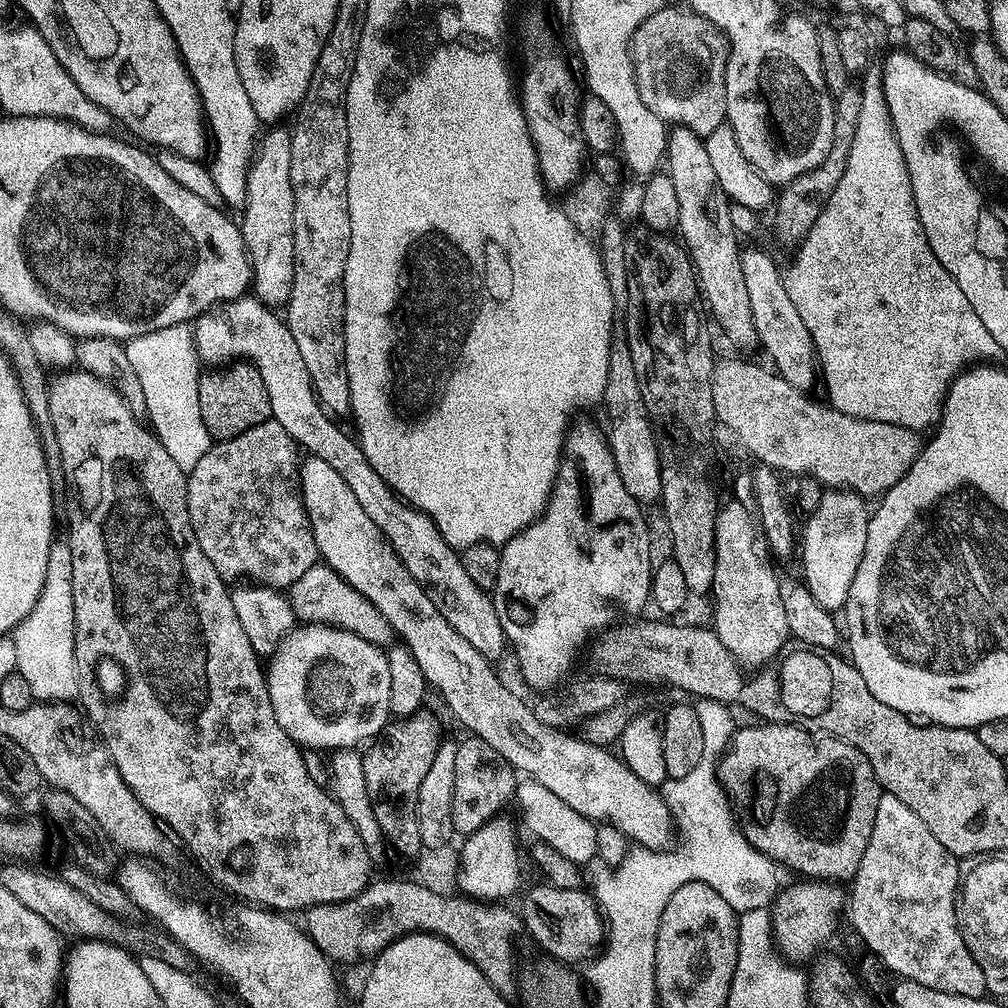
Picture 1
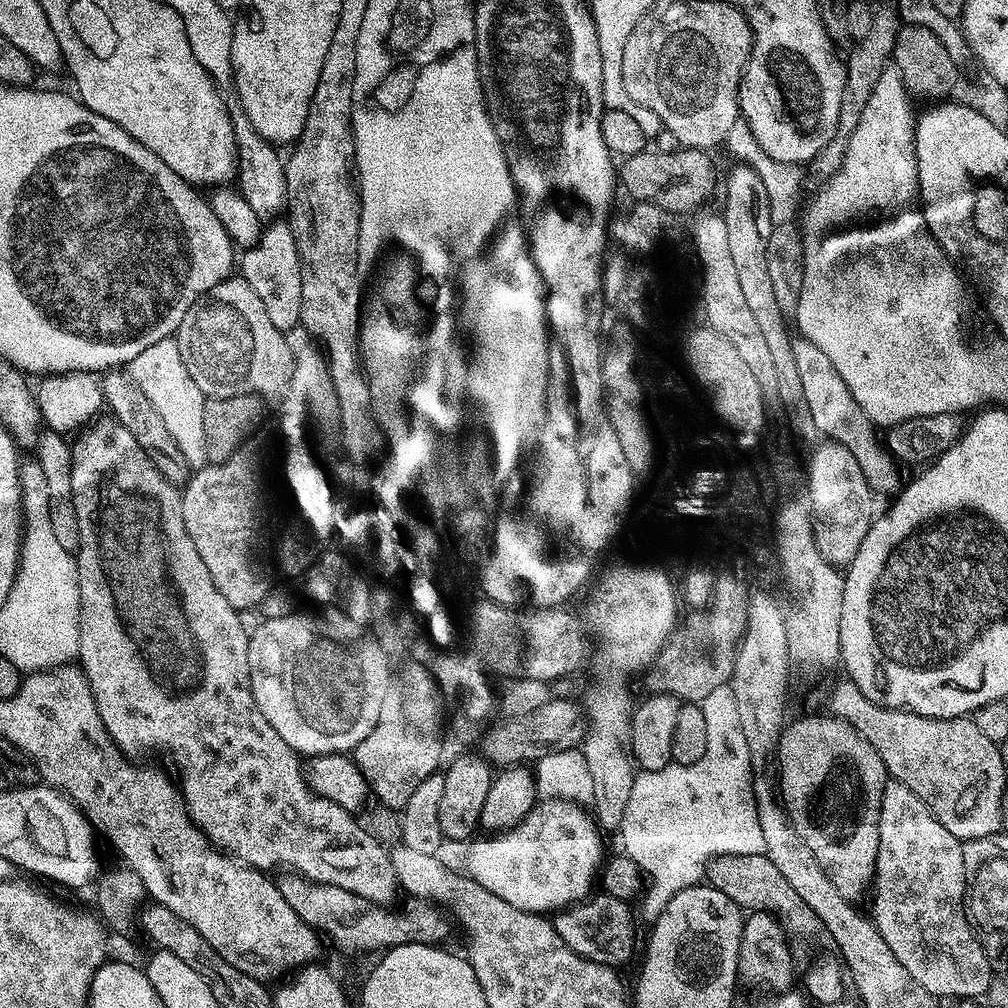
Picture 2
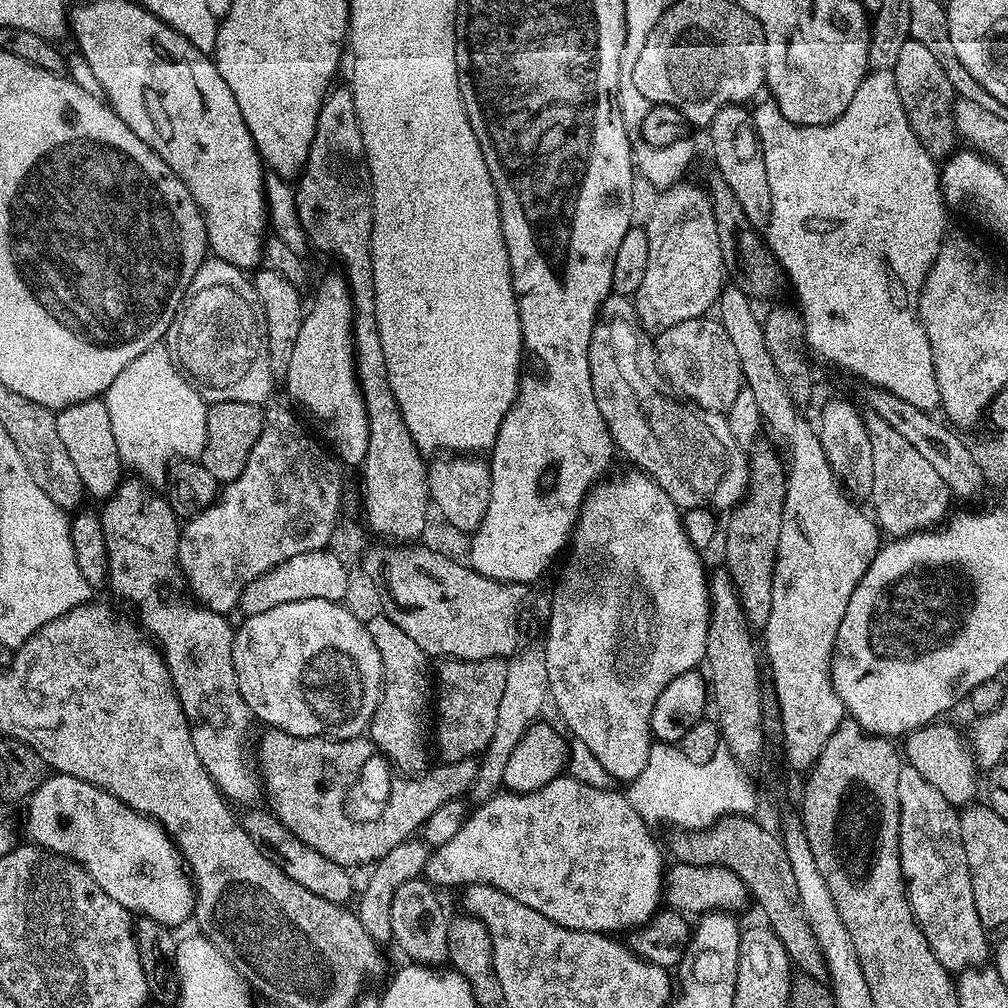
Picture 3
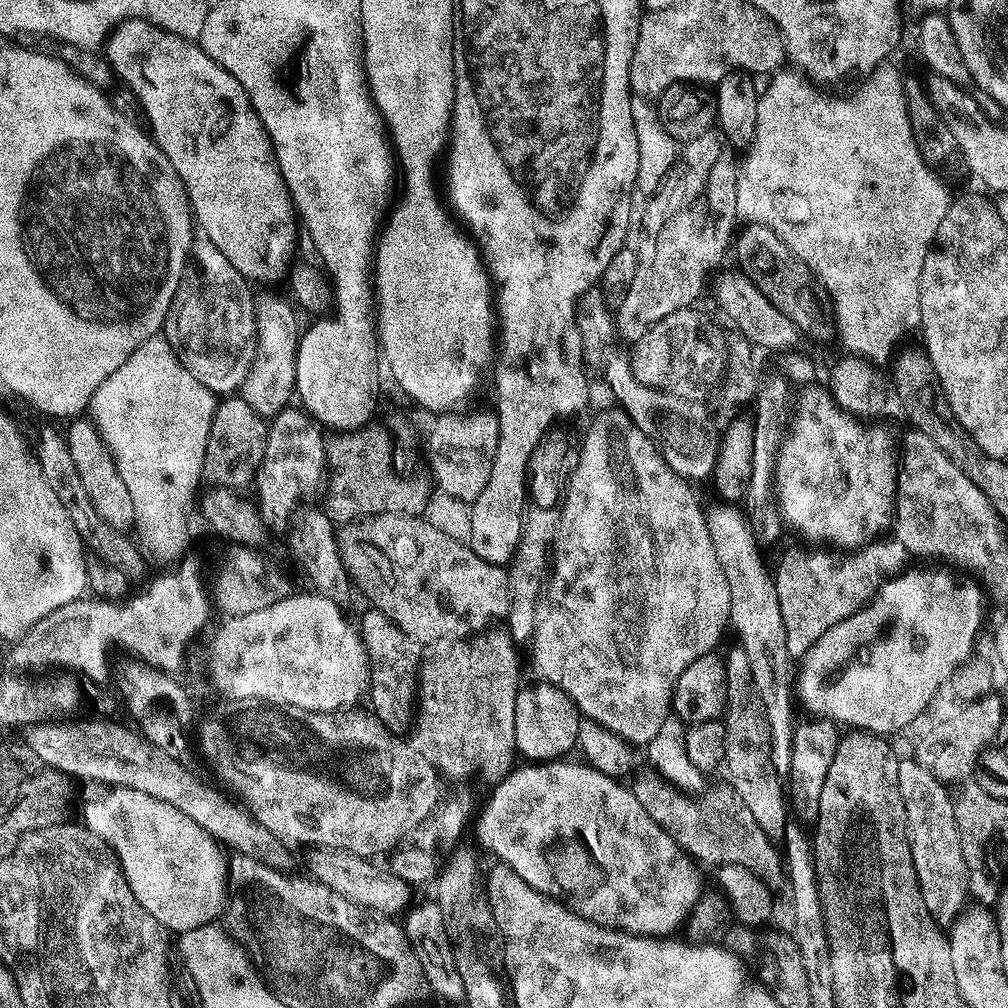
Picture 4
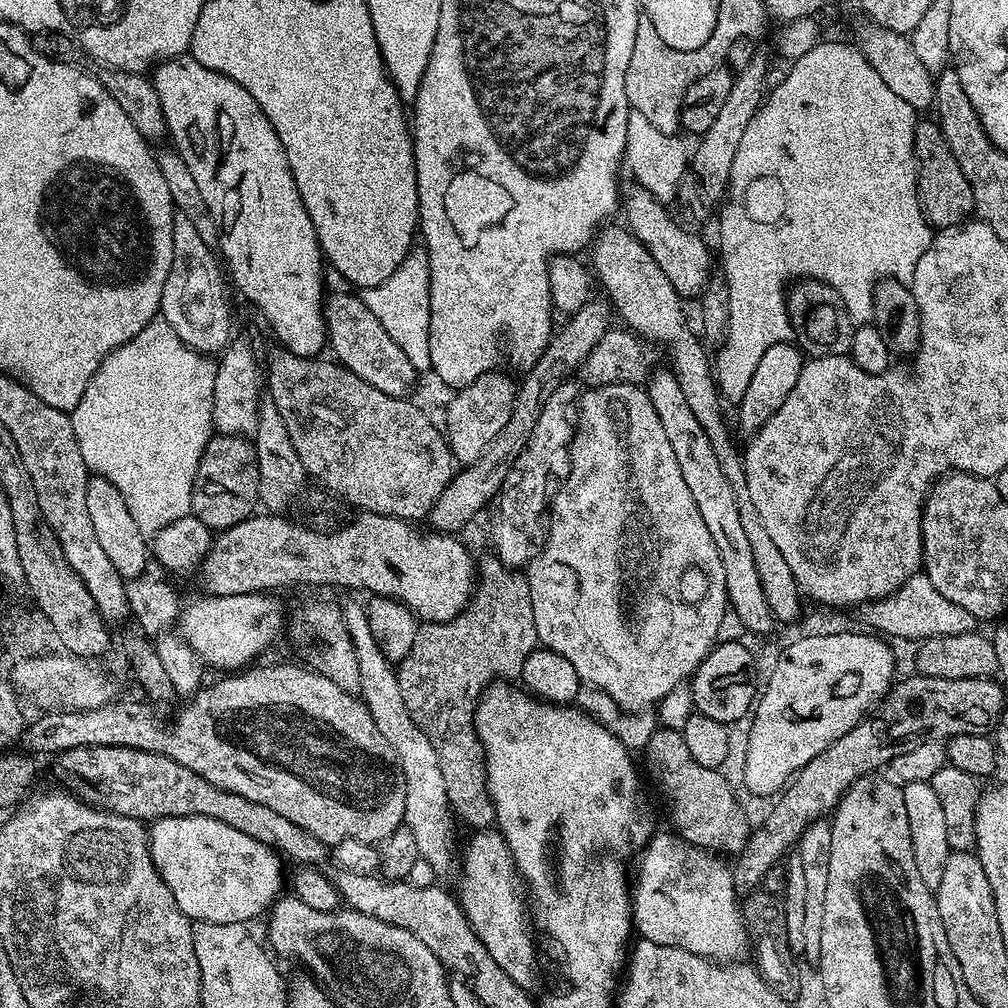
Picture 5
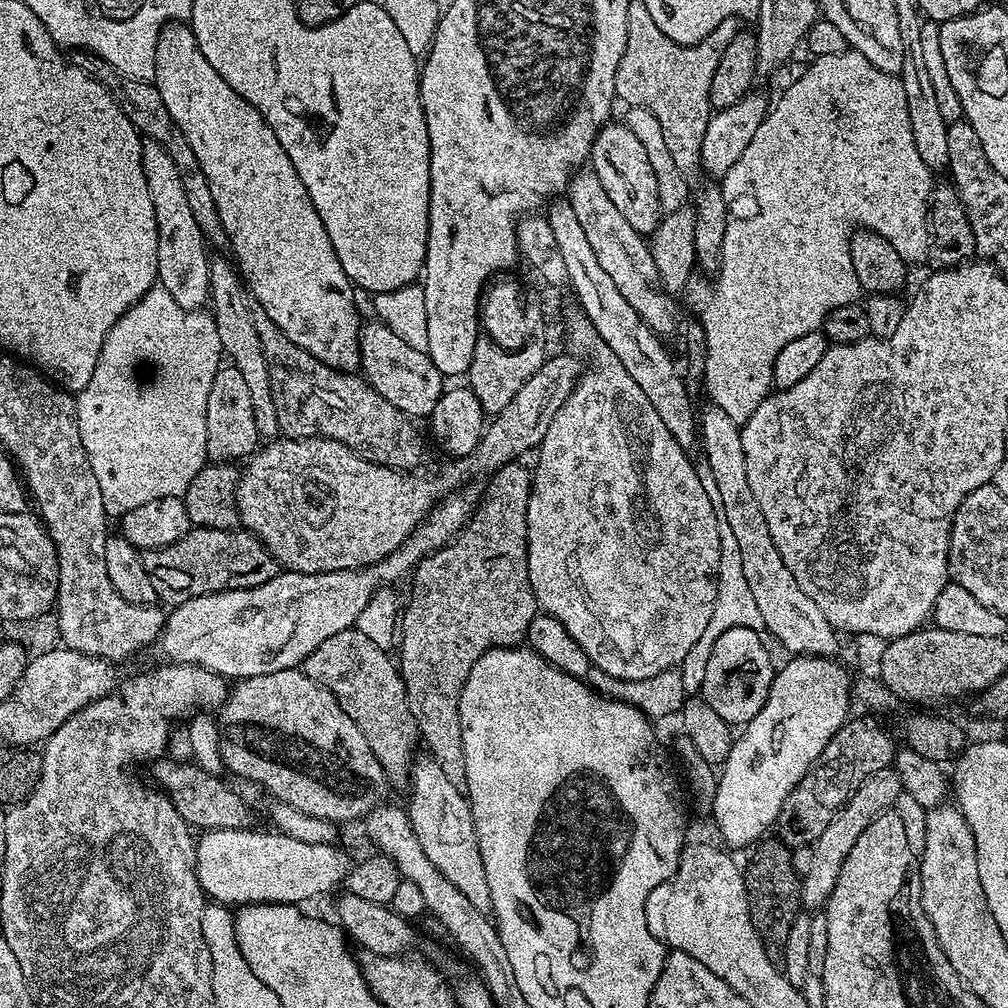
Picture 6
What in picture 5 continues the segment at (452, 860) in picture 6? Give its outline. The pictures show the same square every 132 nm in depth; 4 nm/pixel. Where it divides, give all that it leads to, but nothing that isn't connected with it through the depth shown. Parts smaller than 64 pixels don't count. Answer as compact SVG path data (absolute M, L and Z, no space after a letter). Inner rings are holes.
M348 600L342 604L342 615L346 622L346 630L354 642L354 654L358 658L358 678L360 679L361 700L370 710L370 718L374 718L374 726L386 737L386 742L398 754L398 762L402 766L402 778L406 778L406 810L403 827L408 828L418 841L420 858L433 867L437 874L452 864L452 843L456 836L452 833L454 813L446 798L446 784L442 782L442 766L438 766L438 754L434 754L434 746L430 746L430 738L418 730L414 718L410 718L410 710L406 710L406 702L402 702L402 690L398 690L398 678L393 663L386 659L374 634L370 630L368 614L363 603ZM476 830L471 835L460 864L460 908L482 946L490 950L490 958L510 974L515 984L531 989L536 980L536 944L532 941L533 925L526 911L525 897L524 900L520 897L522 881L516 863L499 830Z

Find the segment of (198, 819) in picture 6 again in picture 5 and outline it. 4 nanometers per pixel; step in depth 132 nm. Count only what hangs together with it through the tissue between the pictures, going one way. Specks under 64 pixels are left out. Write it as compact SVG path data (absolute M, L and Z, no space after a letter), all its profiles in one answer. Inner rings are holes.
M91 744L61 752L55 760L56 772L64 783L61 785L93 808L141 822L155 822L167 816L218 818L226 822L226 826L234 826L234 830L250 834L250 838L262 842L281 857L297 860L297 865L320 866L327 856L329 859L329 849L321 840L314 838L310 830L302 830L302 826L282 818L282 814L270 810L270 806L262 806L262 802L250 802L250 798L242 798L242 794L230 794L230 790L222 790L214 786L214 782L206 782L202 774L186 770L186 766L174 762L174 758L126 746Z

